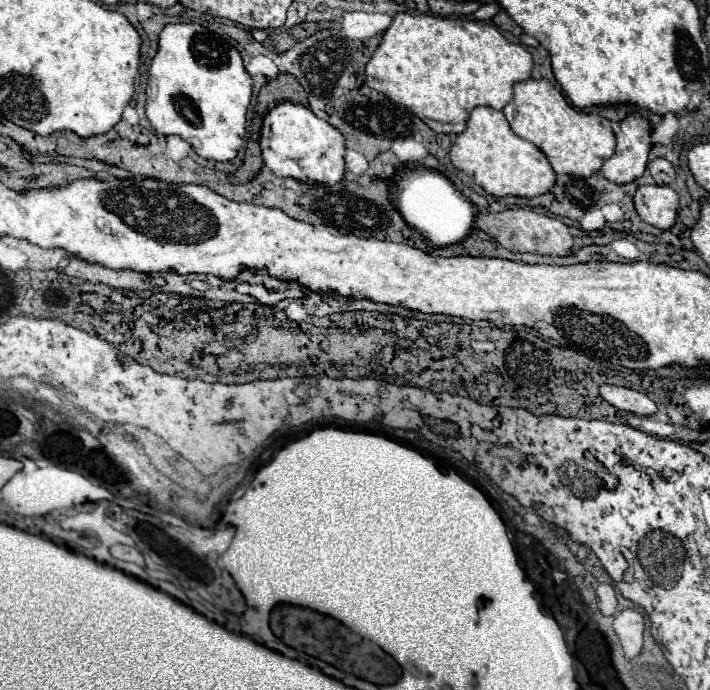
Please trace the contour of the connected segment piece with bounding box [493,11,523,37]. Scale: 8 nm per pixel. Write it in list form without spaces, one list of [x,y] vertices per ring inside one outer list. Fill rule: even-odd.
[[[499,11],[495,17],[493,17],[493,23],[501,29],[501,31],[507,31],[507,33],[511,33],[511,35],[521,35],[523,33],[523,29],[505,13],[505,11]]]

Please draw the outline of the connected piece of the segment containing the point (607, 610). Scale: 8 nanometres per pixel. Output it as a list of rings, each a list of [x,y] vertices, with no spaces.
[[[599,585],[597,587],[597,599],[599,599],[599,609],[603,615],[615,613],[617,597],[615,597],[615,589],[611,585]]]

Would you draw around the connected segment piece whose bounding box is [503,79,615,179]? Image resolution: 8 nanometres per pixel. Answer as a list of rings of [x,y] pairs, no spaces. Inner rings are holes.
[[[527,79],[515,83],[515,97],[503,113],[519,137],[531,141],[547,155],[555,173],[587,179],[593,173],[599,173],[601,165],[615,153],[615,133],[611,129],[611,121],[595,113],[577,111],[547,79]]]

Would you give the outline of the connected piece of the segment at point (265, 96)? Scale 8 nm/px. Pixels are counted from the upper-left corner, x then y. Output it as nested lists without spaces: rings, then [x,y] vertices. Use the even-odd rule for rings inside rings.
[[[281,73],[275,79],[269,79],[261,87],[255,111],[259,113],[259,117],[265,117],[265,113],[269,113],[275,105],[279,105],[283,101],[291,101],[291,103],[307,107],[307,93],[299,85],[299,81],[287,73]]]

